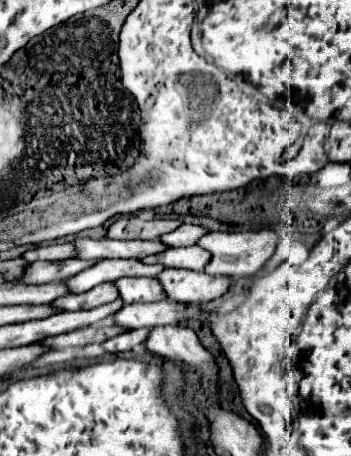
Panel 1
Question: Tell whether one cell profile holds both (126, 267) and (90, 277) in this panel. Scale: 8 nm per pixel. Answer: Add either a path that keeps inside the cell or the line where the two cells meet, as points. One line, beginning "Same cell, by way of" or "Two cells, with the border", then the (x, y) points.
Same cell, by way of (108, 270)

